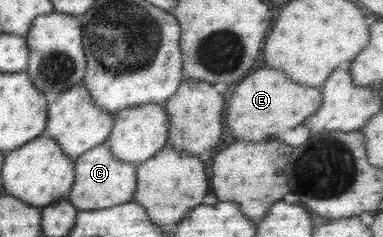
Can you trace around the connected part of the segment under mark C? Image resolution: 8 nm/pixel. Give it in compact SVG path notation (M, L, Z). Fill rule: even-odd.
M94 146L75 161L74 184L66 200L79 211L100 210L130 202L137 189L136 168L136 165L117 159L108 146Z

